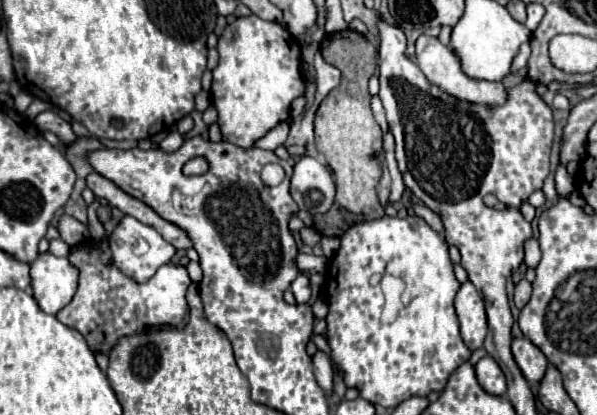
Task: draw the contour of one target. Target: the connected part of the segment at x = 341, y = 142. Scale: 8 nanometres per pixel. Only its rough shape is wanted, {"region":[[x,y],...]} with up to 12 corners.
{"region":[[325,35],[341,71],[315,115],[315,147],[335,173],[335,205],[377,219],[383,133],[367,83],[377,49]]}

